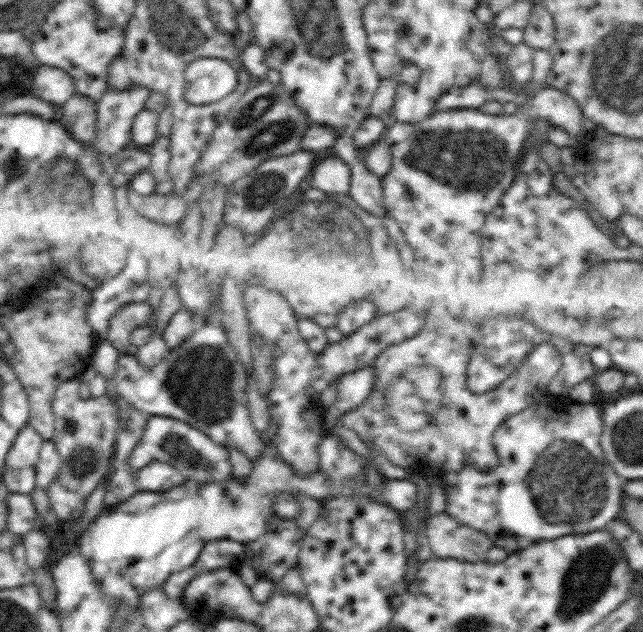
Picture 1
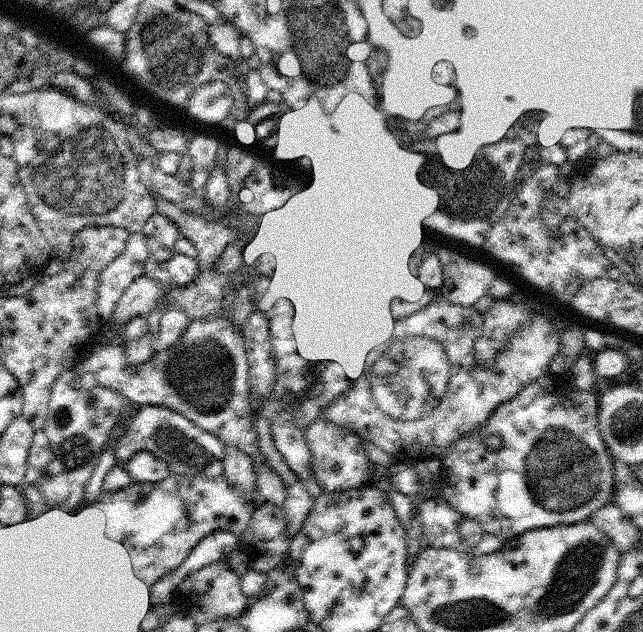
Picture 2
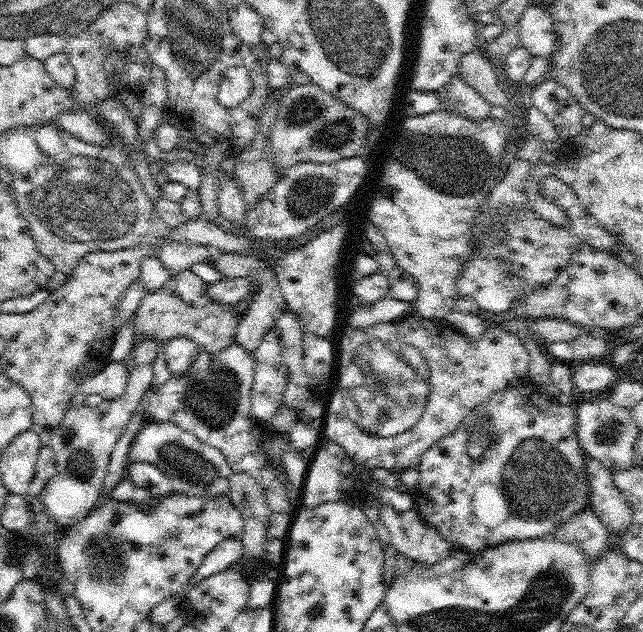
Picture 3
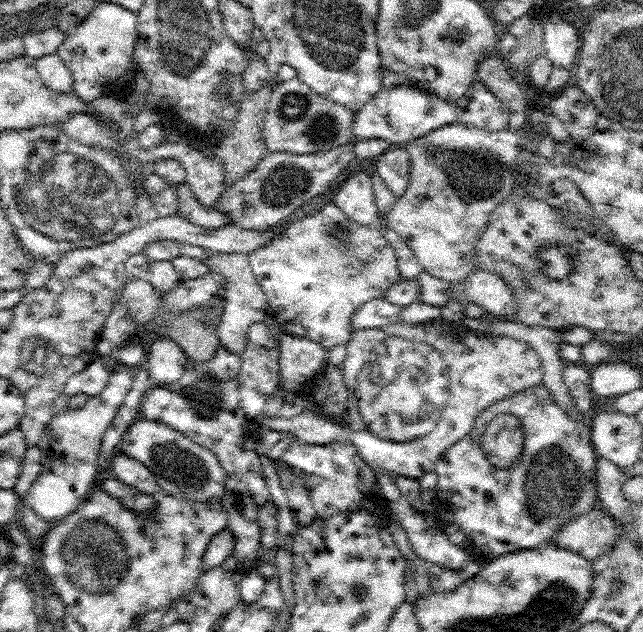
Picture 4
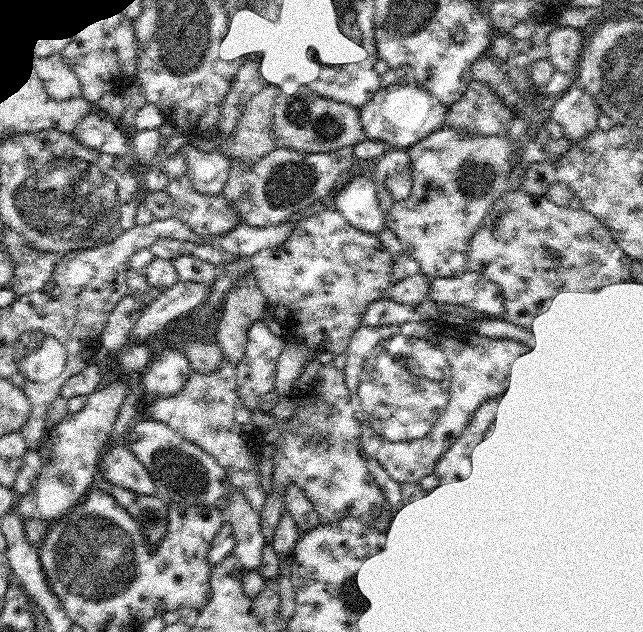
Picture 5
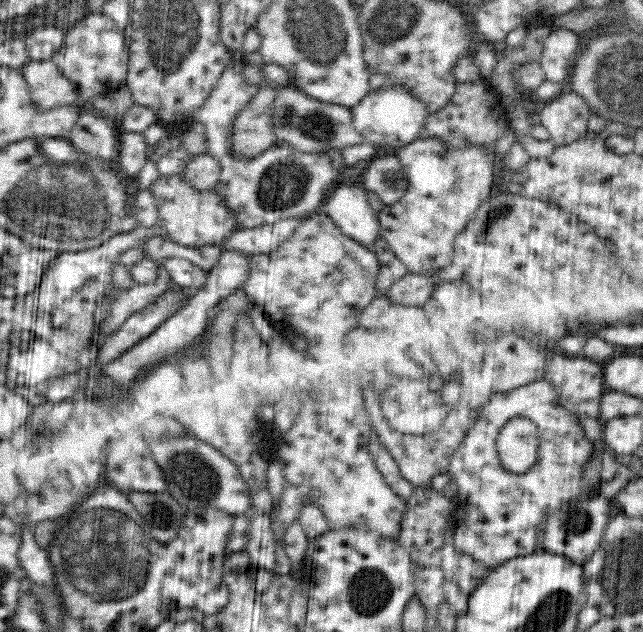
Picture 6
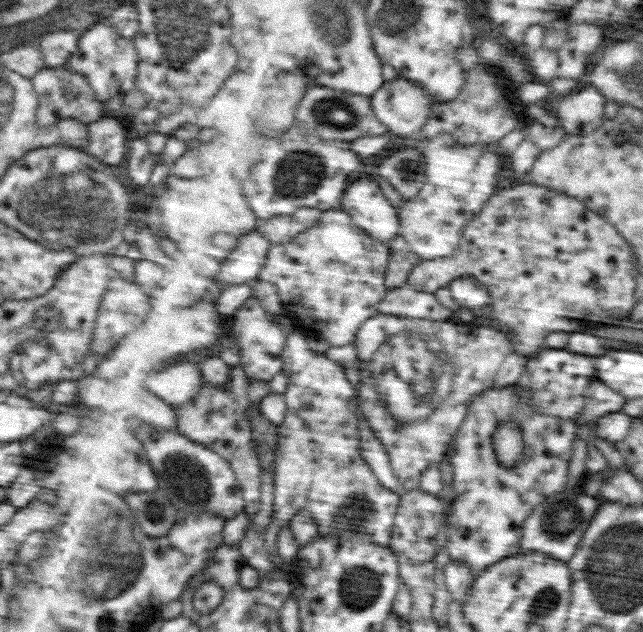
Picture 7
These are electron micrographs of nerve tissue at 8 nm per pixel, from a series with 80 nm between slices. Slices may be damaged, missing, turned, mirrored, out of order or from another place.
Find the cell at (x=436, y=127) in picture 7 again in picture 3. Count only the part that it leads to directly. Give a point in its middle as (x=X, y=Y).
(x=458, y=96)

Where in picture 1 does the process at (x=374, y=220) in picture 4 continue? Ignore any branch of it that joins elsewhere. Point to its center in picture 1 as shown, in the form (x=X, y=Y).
(x=331, y=175)

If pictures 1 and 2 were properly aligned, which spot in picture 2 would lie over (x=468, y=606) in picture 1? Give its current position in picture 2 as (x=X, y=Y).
(x=463, y=591)

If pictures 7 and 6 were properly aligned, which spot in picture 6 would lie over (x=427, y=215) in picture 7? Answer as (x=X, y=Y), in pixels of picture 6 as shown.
(x=414, y=225)

